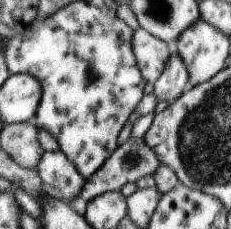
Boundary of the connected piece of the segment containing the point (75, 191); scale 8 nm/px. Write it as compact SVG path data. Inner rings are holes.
M46 152L42 154L38 168L35 169L42 181L42 186L62 197L66 202L72 202L80 196L86 178L80 176L76 166L62 152Z

